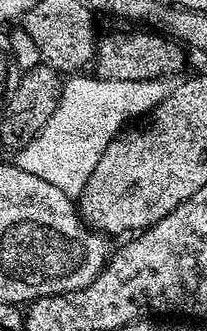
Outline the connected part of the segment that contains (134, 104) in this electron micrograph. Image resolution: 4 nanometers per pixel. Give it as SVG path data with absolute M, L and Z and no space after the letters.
M71 76L64 81L63 99L57 104L53 116L49 116L45 128L41 128L31 143L17 154L17 165L22 170L41 176L41 180L49 180L49 184L57 184L61 192L72 196L81 193L89 176L93 176L93 168L97 168L101 152L109 148L124 127L150 115L169 89L168 83L160 79L146 82L79 77L83 76Z

